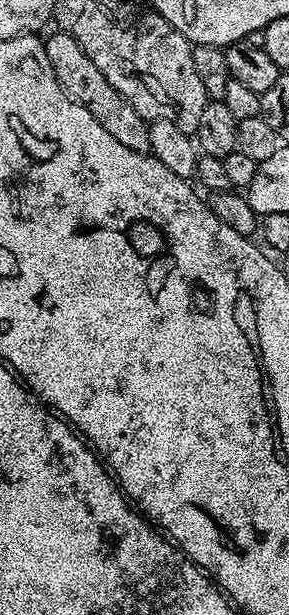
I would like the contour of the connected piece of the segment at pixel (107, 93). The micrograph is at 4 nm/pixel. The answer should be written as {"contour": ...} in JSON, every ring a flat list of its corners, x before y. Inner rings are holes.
{"contour":[[55,33,47,35,44,47,46,56,50,56,50,68,54,68,58,84,62,84,67,94,75,102,82,104,82,108,86,108,86,112,90,112,90,116,94,116,94,120,98,120,98,124,102,124,102,128,106,128,106,132,114,136,114,140,118,140,118,144,130,148,133,152,149,153,149,123,142,116,138,116,138,112,134,112,134,108,117,92,114,84,110,84,110,80,106,80,102,72,98,72,98,64,94,64,94,60,90,60,90,56,82,52,71,34]]}

